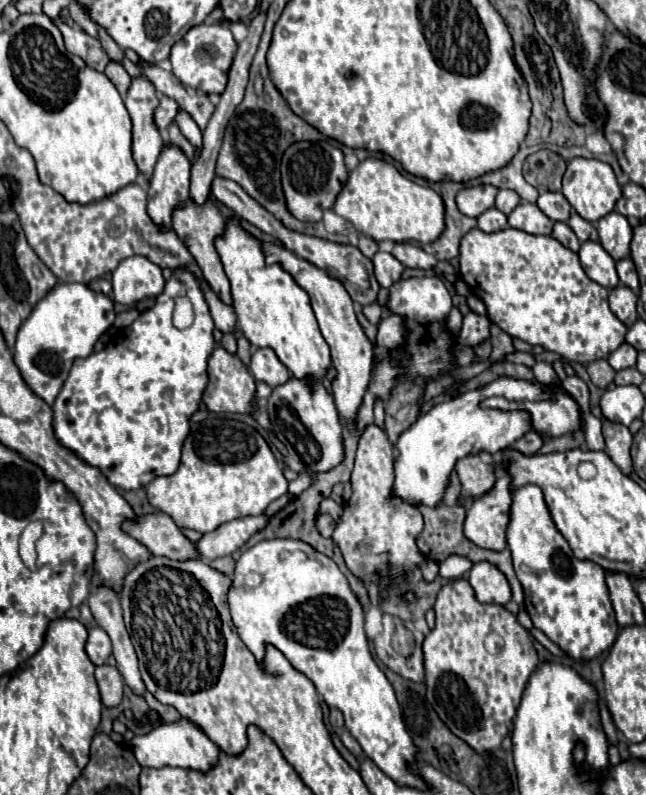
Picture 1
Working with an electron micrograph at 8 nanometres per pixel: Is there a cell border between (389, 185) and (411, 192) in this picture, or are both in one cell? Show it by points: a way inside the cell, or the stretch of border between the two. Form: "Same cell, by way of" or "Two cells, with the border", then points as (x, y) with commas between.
Same cell, by way of (390, 189)

